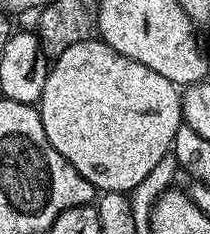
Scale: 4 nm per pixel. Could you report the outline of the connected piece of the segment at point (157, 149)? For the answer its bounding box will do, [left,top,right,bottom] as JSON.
[39,39,183,195]

